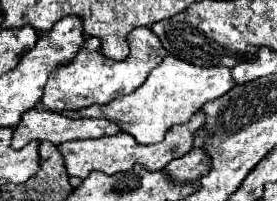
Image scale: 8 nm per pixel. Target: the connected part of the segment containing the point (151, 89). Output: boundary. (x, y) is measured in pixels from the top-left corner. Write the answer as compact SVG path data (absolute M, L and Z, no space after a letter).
M166 55L164 61L148 75L144 85L140 85L134 93L122 95L106 105L90 105L80 111L68 111L64 113L70 119L82 119L82 117L102 117L108 121L114 121L122 127L122 131L130 133L138 143L152 145L164 139L166 131L174 125L188 123L192 115L206 105L208 101L214 101L228 93L234 87L230 69L224 65L218 67L196 67L192 63L180 61L178 57Z

